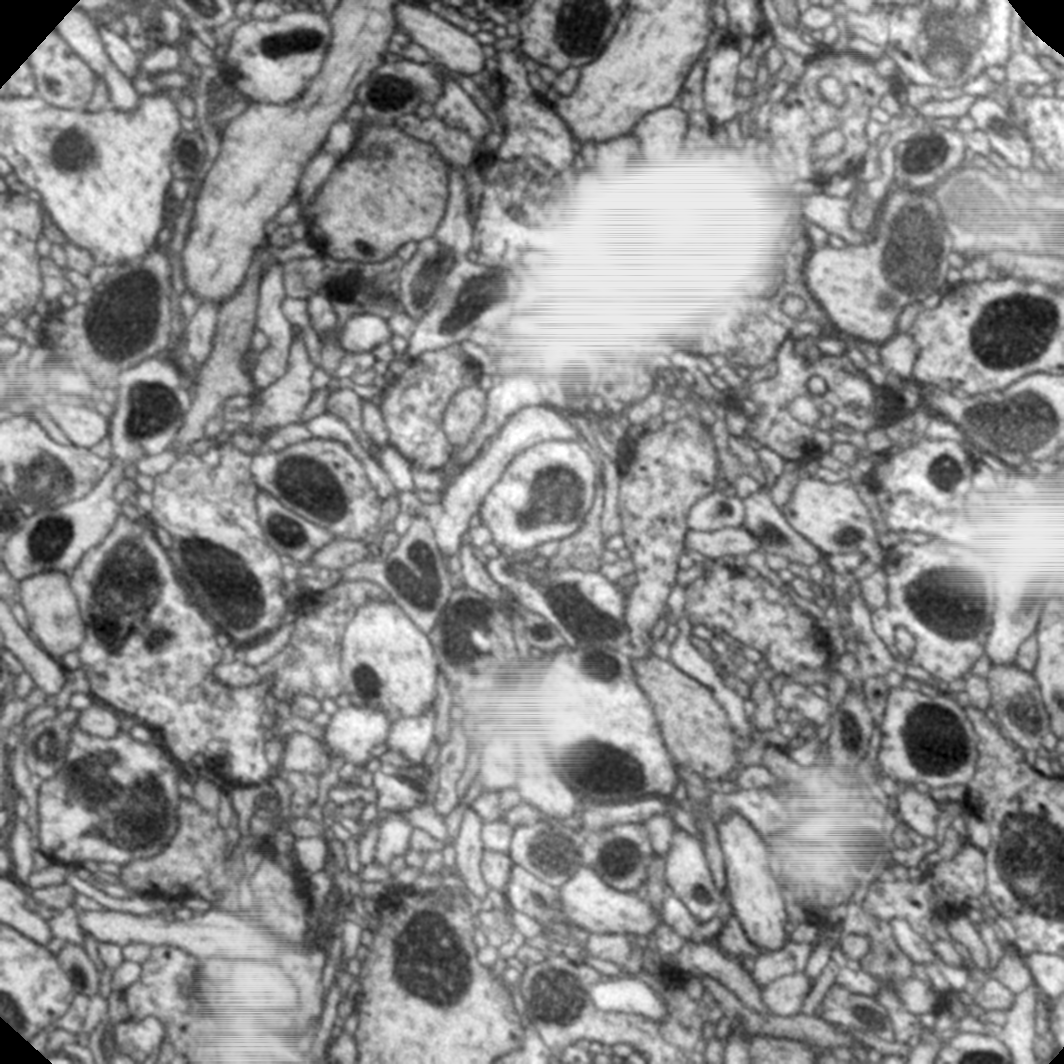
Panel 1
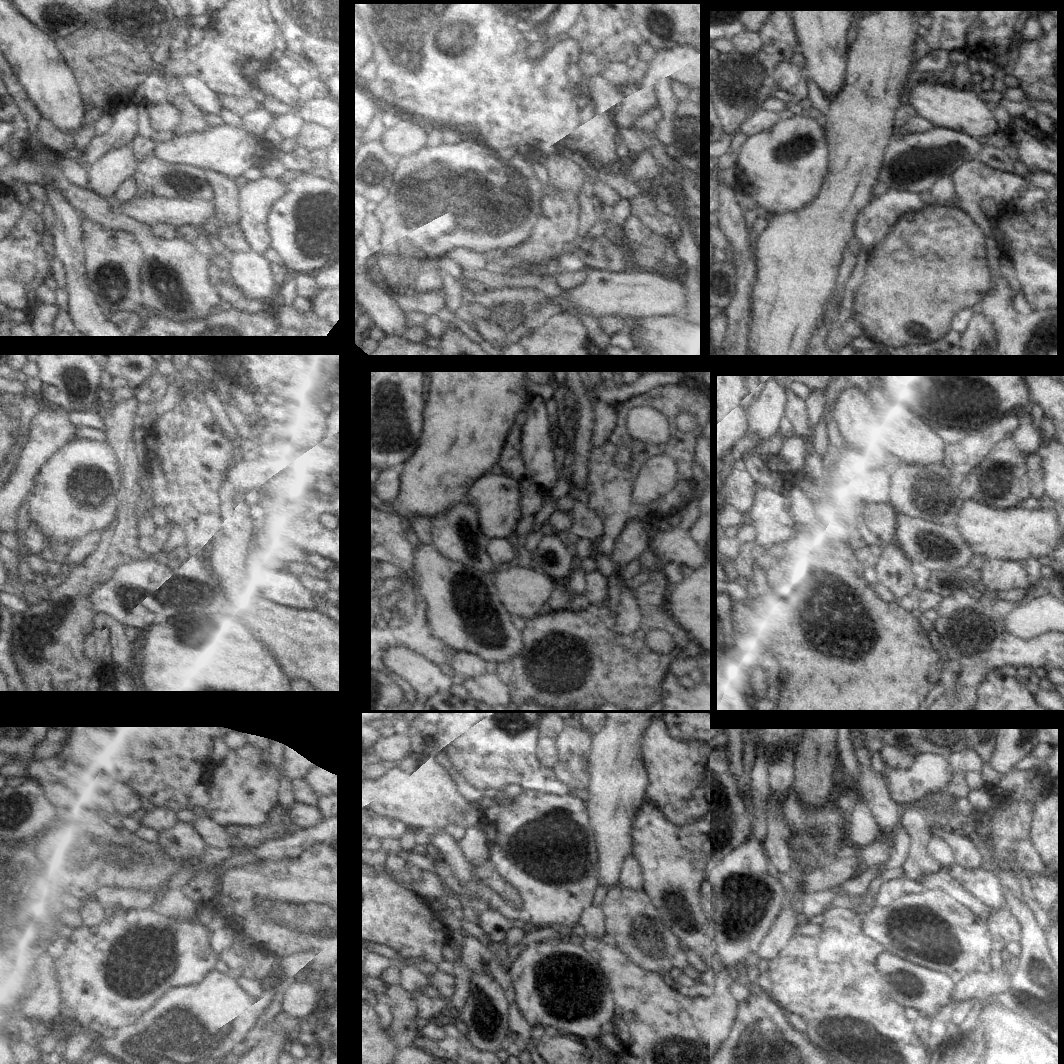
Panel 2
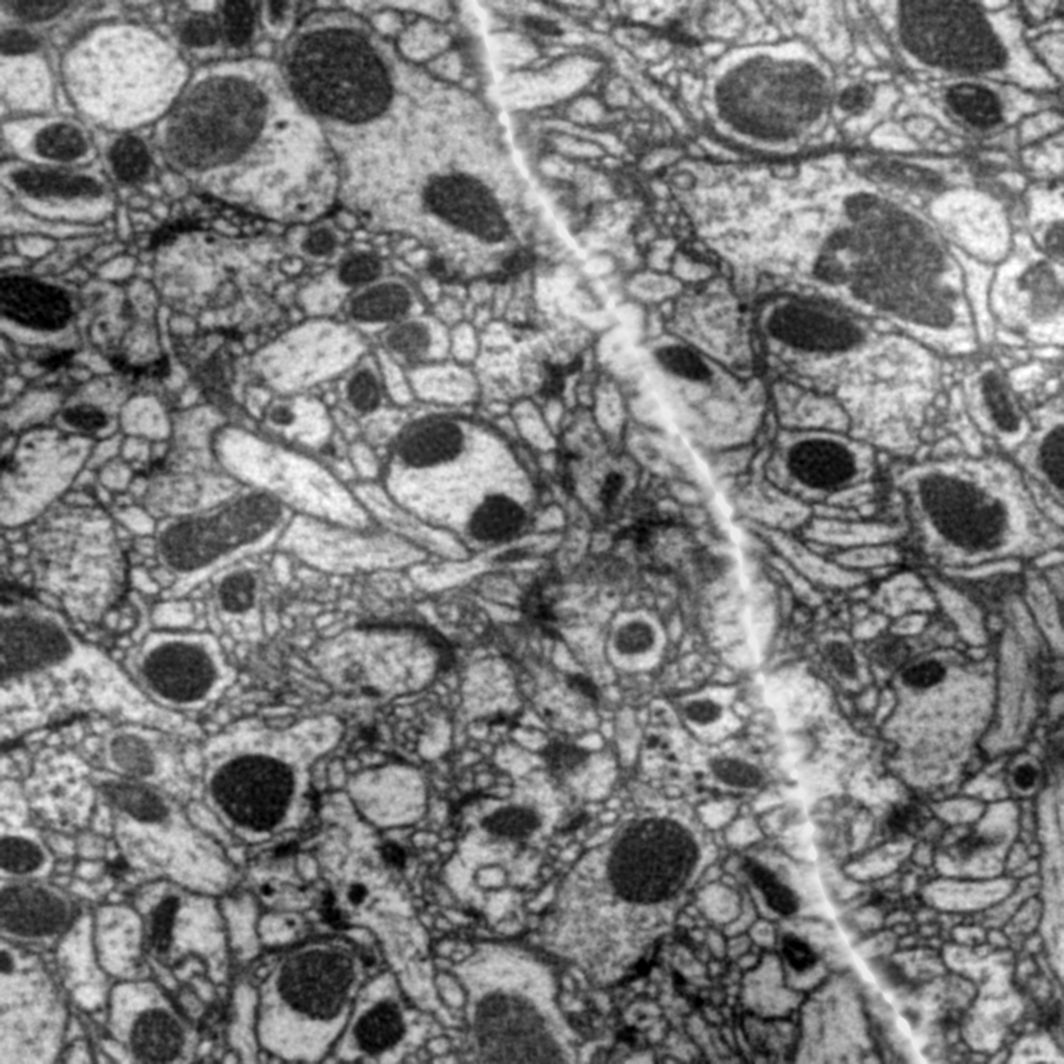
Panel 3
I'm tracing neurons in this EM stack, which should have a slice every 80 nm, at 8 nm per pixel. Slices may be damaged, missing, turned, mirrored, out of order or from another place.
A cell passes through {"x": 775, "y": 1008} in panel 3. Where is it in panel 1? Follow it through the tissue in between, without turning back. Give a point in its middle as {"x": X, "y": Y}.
{"x": 662, "y": 131}

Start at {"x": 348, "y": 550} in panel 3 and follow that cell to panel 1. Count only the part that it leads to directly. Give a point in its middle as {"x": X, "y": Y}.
{"x": 697, "y": 730}

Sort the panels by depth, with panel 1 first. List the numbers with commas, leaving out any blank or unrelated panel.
1, 2, 3

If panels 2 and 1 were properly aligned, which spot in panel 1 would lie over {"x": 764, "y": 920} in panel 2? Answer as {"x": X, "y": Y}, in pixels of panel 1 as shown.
{"x": 162, "y": 434}

